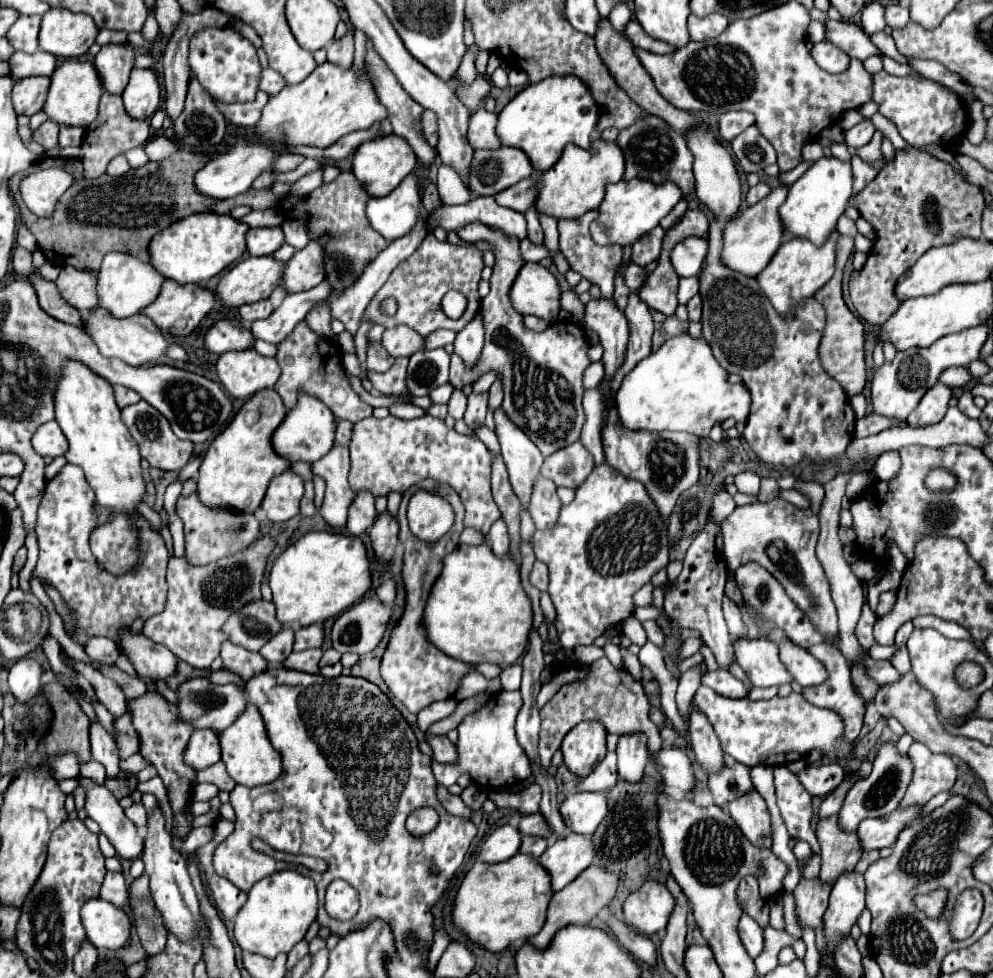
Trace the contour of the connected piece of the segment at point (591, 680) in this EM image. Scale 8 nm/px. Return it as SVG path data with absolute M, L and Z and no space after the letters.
M607 657L595 661L591 665L591 675L581 683L571 683L559 689L559 693L541 709L541 731L539 731L539 761L541 767L551 765L553 753L561 747L563 737L581 721L599 721L607 733L627 735L627 733L643 733L647 735L649 755L655 755L663 747L663 739L659 737L659 727L649 719L649 701L643 691L643 685L635 681L629 673L615 669Z

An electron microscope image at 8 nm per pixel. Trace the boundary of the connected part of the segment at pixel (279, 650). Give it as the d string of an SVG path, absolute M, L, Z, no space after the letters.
M283 629L281 633L277 633L277 637L273 637L273 641L263 645L259 649L259 653L269 665L281 665L289 657L289 653L293 651L293 641L295 641L293 631Z

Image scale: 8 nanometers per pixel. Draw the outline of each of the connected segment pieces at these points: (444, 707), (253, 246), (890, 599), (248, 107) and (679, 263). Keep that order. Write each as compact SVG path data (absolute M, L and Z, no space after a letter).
M445 699L445 701L431 703L429 707L425 707L425 709L421 709L417 713L417 723L419 725L431 725L431 723L435 723L439 719L445 719L445 717L449 717L453 713L455 705L457 705L455 699Z
M255 227L247 231L245 243L251 257L273 255L283 245L283 231L281 227Z
M891 590L884 593L881 593L879 597L879 603L877 605L877 615L885 615L885 613L891 612L896 602L896 591Z
M259 91L255 101L251 101L251 103L237 103L237 105L217 103L217 109L223 113L225 119L229 119L239 129L253 129L253 125L257 123L257 117L261 117L261 109L265 107L267 99L269 99L269 95Z
M687 237L671 249L669 261L679 277L693 277L699 273L705 255L707 241L703 237Z

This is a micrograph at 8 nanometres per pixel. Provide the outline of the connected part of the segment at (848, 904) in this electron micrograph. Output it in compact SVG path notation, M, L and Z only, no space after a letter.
M857 871L843 873L833 885L829 907L825 911L825 937L829 953L841 937L849 935L851 925L857 923L857 917L865 909L865 881Z

